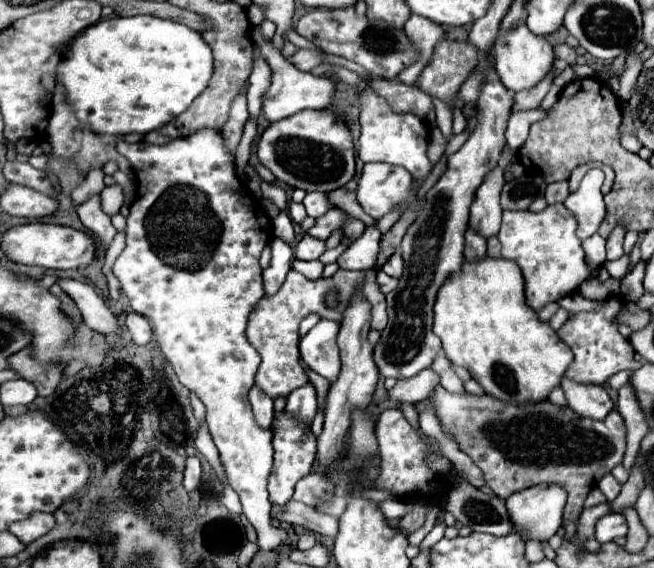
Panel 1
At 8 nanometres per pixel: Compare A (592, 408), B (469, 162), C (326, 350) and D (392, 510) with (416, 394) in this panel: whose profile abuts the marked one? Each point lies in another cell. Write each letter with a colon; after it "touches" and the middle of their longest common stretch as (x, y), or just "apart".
A: apart
B: touches (414, 375)
C: apart
D: apart

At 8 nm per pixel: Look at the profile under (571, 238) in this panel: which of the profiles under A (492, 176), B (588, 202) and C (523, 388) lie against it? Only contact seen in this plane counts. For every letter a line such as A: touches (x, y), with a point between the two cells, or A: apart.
A: touches (500, 222)
B: touches (576, 220)
C: touches (523, 281)

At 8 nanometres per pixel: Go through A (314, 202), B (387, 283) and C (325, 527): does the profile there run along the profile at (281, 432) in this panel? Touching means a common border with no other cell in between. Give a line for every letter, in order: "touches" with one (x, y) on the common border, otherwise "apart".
A: apart
B: apart
C: touches (281, 504)

